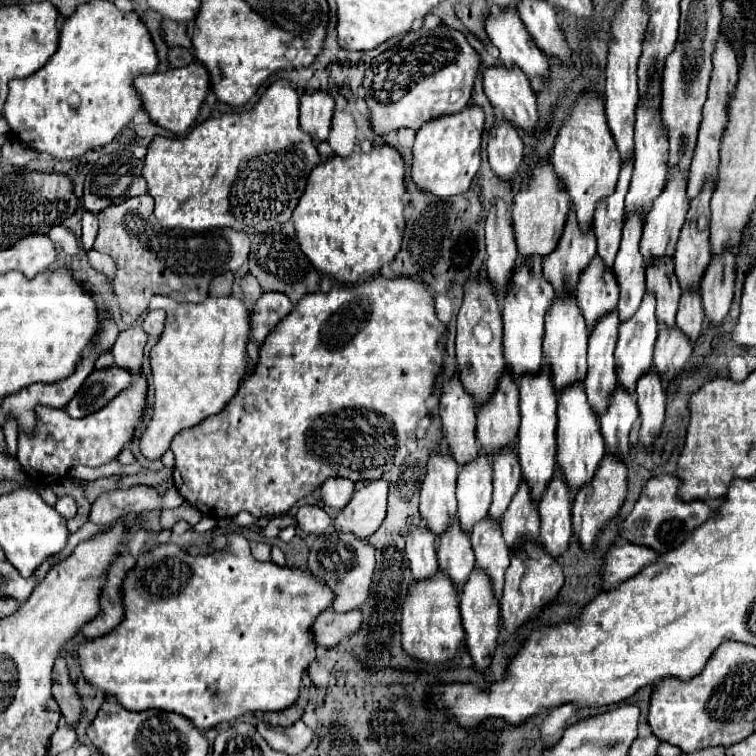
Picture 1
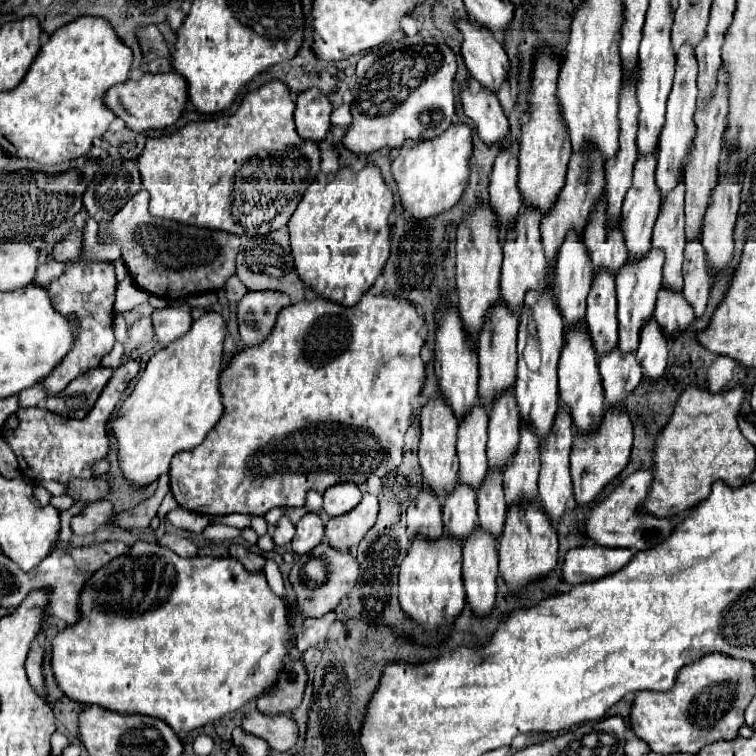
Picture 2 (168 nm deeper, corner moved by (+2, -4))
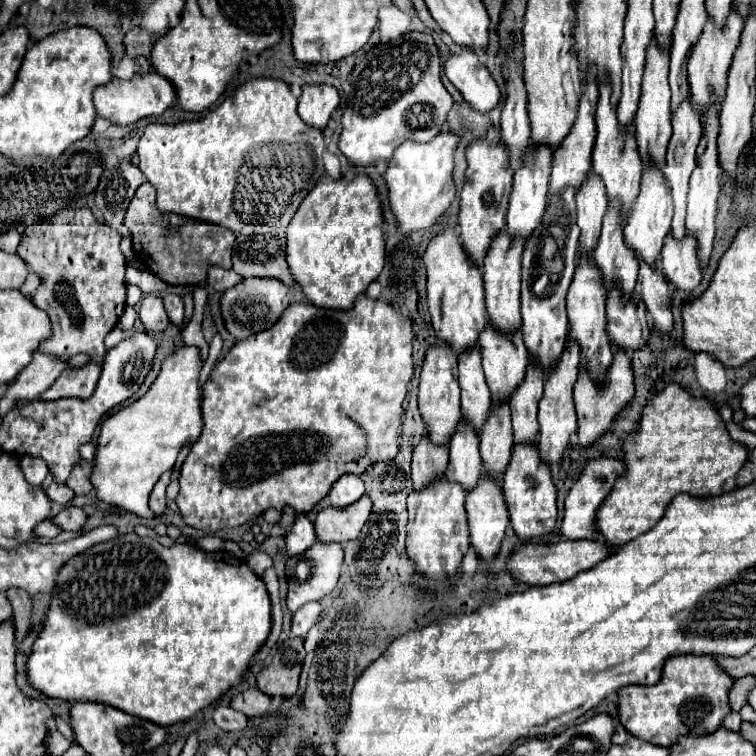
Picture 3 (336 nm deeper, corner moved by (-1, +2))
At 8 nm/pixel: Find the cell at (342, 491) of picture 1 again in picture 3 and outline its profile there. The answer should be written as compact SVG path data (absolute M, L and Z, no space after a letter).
M344 475L332 485L326 499L330 501L332 507L346 507L358 501L362 495L364 495L364 481L358 475Z

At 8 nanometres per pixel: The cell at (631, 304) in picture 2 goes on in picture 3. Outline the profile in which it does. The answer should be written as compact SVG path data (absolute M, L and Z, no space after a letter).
M644 171L642 173L642 185L640 185L640 195L632 207L632 213L626 221L624 227L624 241L626 245L636 253L640 263L650 265L656 269L656 263L660 259L664 241L670 233L670 221L672 221L672 197L668 193L668 187L664 185L664 175L662 171Z

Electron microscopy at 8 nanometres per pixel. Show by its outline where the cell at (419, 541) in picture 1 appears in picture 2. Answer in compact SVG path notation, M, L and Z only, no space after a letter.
M421 489L419 497L407 509L409 531L421 531L429 539L437 539L443 531L441 501L433 499L433 491Z

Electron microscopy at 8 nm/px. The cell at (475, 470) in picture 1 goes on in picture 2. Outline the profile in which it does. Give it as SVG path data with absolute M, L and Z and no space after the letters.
M475 403L459 423L459 439L457 439L457 457L459 457L459 479L471 485L475 491L479 489L487 465L487 409L483 403Z

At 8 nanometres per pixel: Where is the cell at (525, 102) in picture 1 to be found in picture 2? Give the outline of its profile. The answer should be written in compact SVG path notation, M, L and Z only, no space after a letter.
M469 19L455 21L455 27L463 35L461 55L469 73L485 89L497 91L507 79L509 71L509 59L503 51L501 41L497 41L491 31L485 31L485 27L477 27L477 23Z

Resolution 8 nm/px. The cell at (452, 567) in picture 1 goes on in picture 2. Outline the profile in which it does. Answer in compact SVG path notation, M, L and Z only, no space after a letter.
M457 481L457 491L453 491L449 499L443 499L443 523L455 539L461 539L461 543L477 523L477 497L469 487L461 487L461 481Z

